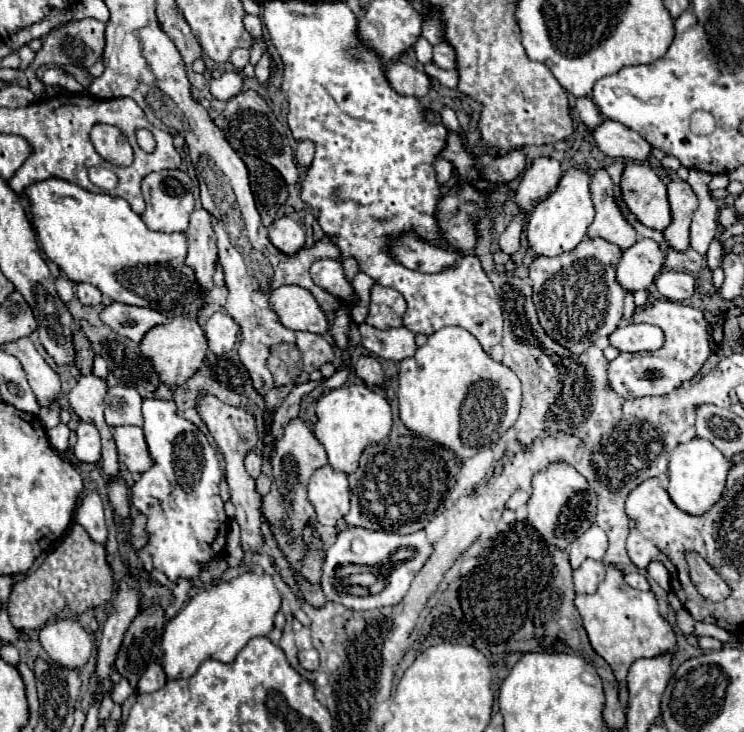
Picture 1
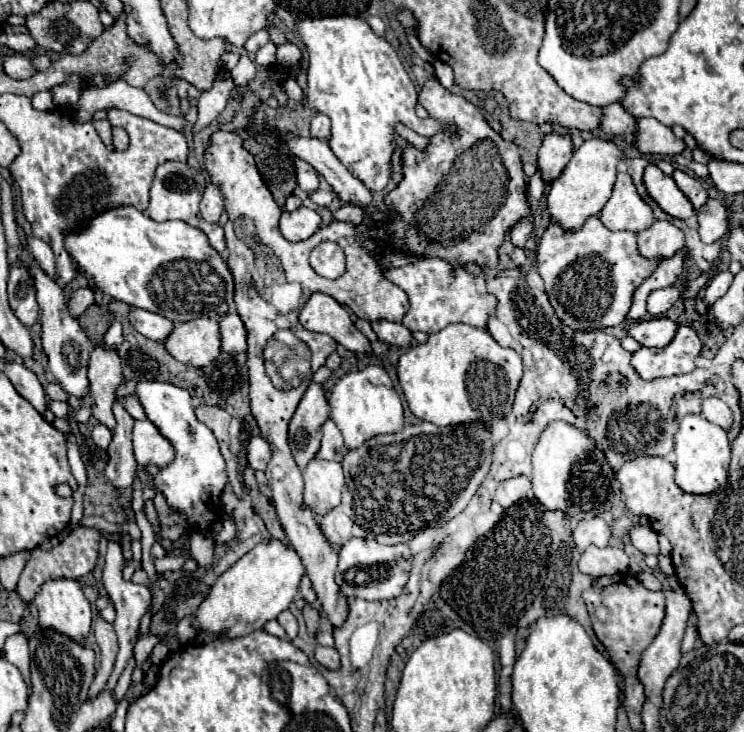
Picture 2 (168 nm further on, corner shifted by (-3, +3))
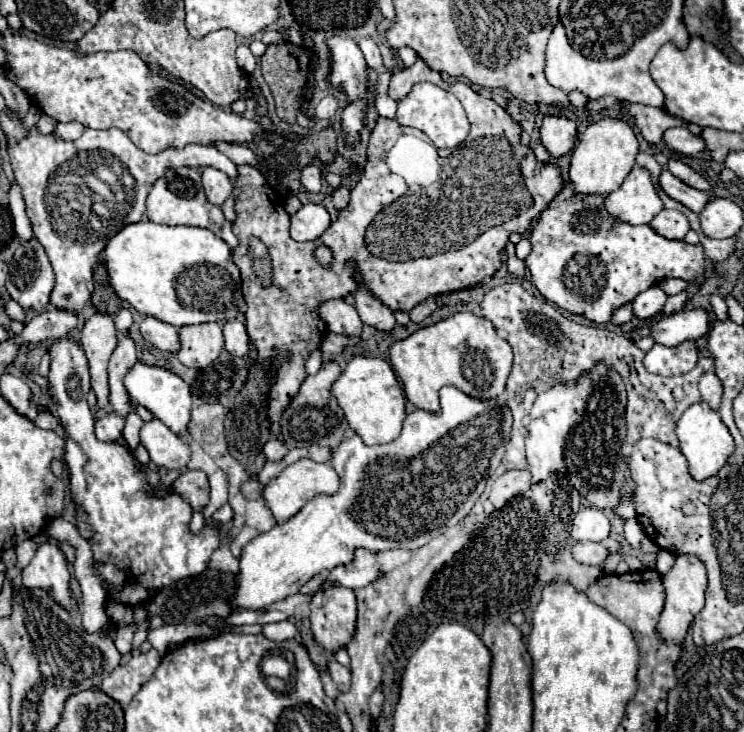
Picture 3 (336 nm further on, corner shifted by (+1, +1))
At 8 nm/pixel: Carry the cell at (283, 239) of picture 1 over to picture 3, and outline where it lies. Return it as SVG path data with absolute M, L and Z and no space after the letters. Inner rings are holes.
M306 203L290 217L290 237L296 241L314 241L330 225L330 215L322 205Z

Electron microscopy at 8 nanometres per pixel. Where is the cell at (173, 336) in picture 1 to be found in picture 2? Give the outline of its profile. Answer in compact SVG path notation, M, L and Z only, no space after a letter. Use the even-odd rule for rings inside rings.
M210 317L178 323L164 341L168 353L192 367L206 367L220 355L220 327Z

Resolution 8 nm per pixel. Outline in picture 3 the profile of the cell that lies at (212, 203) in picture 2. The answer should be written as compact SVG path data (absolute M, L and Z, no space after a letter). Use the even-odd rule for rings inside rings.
M206 167L202 171L202 185L204 185L204 193L206 193L206 199L216 205L216 207L222 207L224 201L232 195L232 183L228 179L228 175L224 175L222 171L218 169L212 169L212 167Z

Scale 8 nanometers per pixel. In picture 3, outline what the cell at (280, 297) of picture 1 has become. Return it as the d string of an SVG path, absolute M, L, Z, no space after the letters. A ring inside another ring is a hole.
M332 299L332 301L322 301L316 307L318 317L328 325L328 329L336 335L346 335L346 337L360 337L362 333L362 321L356 313L356 309L342 299Z

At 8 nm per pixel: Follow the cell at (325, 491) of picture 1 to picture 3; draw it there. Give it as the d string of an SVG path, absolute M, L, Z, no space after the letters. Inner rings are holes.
M300 459L292 465L288 465L282 473L278 473L272 479L270 485L266 485L264 499L266 499L266 505L272 511L274 519L278 523L282 523L282 521L288 521L292 515L296 515L306 505L306 501L310 501L318 495L330 495L330 497L336 495L338 487L340 487L338 475L330 465L322 465L322 463L316 463L312 459Z

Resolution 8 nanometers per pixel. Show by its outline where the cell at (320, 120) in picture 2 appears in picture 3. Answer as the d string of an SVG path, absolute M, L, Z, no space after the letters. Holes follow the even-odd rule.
M334 95L324 97L314 109L314 119L318 119L318 121L320 119L330 119L332 115L336 115L336 111L338 111L338 99Z

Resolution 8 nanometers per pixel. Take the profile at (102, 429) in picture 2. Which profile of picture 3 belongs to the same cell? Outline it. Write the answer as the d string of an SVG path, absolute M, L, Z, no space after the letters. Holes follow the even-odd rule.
M106 413L96 421L96 437L100 441L120 441L122 439L122 427L124 427L124 417L116 413Z

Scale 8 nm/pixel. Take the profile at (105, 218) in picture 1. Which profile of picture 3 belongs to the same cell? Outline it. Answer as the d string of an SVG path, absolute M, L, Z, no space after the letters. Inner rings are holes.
M138 221L122 227L102 251L104 267L108 273L108 285L114 289L118 299L130 303L140 315L156 317L174 327L192 323L234 319L246 311L246 303L240 291L240 271L232 263L230 247L218 239L212 231L200 227L170 227L152 221Z

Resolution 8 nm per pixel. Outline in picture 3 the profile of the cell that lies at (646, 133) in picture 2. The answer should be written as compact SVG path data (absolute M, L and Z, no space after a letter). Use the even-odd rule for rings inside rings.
M674 127L664 131L664 145L680 155L696 155L704 151L704 141L698 135L692 135L686 127Z

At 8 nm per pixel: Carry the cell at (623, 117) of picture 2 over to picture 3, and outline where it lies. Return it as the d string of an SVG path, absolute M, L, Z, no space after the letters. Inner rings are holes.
M622 103L622 113L632 119L632 125L638 129L638 133L652 145L660 145L662 133L670 127L686 125L686 121L668 115L662 109L638 105L638 103Z

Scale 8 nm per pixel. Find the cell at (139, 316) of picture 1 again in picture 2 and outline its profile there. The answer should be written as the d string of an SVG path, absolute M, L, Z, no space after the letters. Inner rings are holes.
M132 309L130 313L130 323L148 339L152 341L164 341L172 329L174 329L174 323L168 321L166 317L162 315L156 315L156 313L150 313L150 311L144 311L144 309Z

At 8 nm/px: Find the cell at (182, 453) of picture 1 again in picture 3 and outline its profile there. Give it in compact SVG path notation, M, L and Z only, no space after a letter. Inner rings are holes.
M136 363L132 371L128 371L124 379L124 387L130 393L130 397L146 407L156 419L160 419L172 433L184 435L190 423L190 387L174 373L162 369L162 367L148 367L144 363Z

